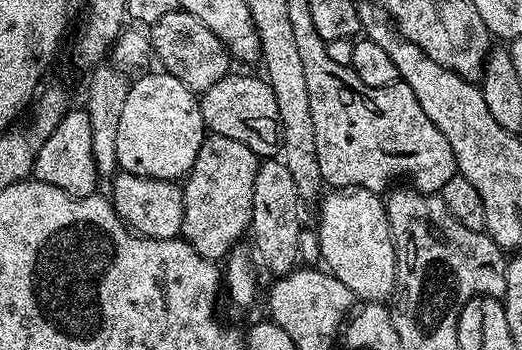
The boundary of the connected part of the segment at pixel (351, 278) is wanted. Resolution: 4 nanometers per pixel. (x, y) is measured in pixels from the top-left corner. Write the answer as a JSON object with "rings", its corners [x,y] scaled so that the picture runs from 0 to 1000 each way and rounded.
{"rings":[[[703,540],[632,546],[625,557],[615,566],[617,600],[609,609],[609,723],[617,731],[615,754],[632,789],[651,797],[651,809],[659,809],[659,820],[667,820],[680,851],[693,854],[701,823],[720,823],[724,789],[738,769],[753,771],[759,757],[739,577],[726,554]]]}

